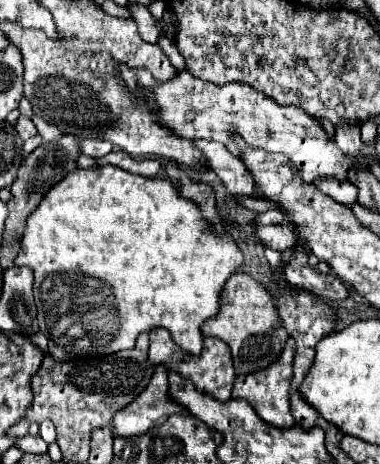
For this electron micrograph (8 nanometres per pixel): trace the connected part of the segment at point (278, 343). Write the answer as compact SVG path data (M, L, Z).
M233 274L221 292L221 308L215 316L207 318L203 322L203 336L217 336L225 340L225 344L233 352L233 364L237 374L257 372L261 368L267 368L285 346L289 334L283 328L283 320L277 314L277 306L273 302L273 296L249 274Z

